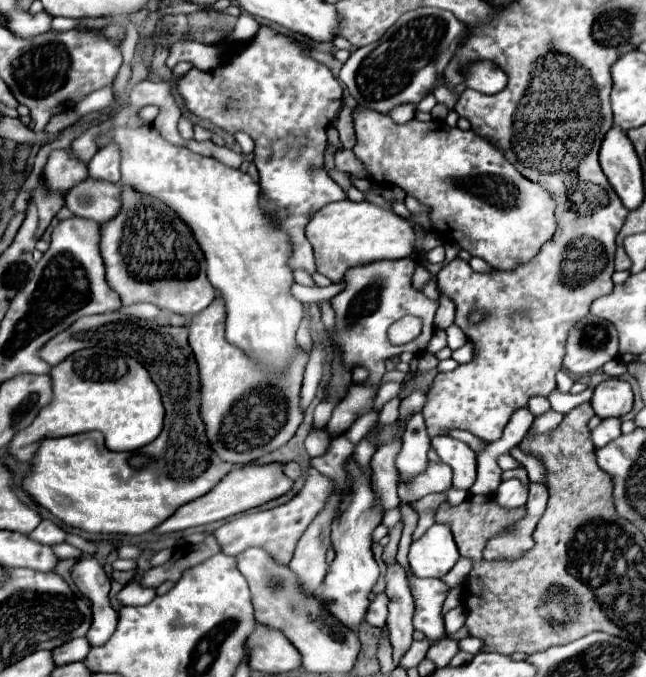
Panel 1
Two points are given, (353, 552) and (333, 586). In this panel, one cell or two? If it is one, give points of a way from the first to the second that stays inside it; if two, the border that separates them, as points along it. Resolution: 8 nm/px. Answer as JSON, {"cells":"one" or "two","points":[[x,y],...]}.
{"cells":"one","points":[[342,569]]}

